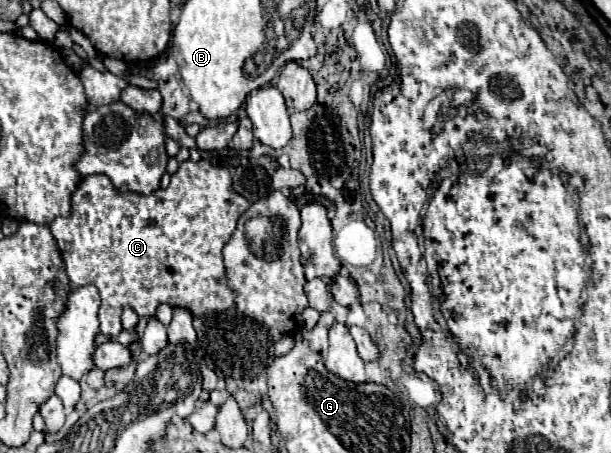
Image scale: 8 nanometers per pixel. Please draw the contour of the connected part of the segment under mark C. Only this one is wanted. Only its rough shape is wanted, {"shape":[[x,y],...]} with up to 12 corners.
{"shape":[[209,160],[149,196],[83,178],[51,222],[101,334],[159,304],[227,312],[251,202]]}

